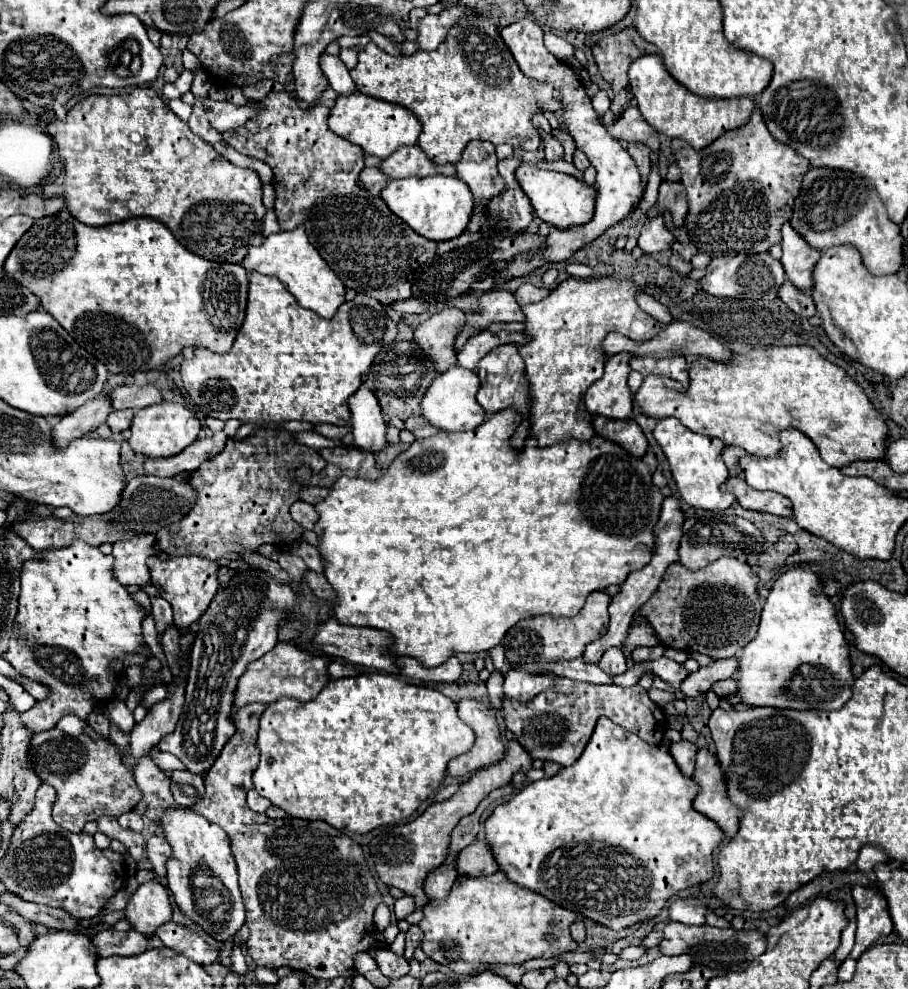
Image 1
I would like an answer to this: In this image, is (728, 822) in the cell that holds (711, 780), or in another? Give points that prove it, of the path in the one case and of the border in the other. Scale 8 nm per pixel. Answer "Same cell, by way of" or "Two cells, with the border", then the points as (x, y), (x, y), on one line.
Same cell, by way of (726, 824)

